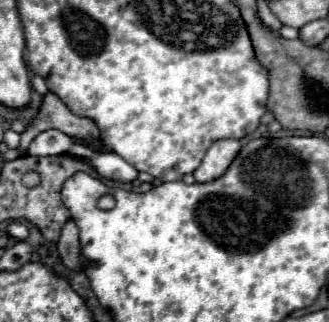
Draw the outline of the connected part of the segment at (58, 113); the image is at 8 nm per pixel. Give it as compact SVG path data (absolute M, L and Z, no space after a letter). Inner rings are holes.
M47 93L43 97L43 103L41 103L37 115L31 119L31 123L21 133L21 145L19 145L19 149L25 151L29 147L29 143L33 141L33 137L37 133L45 131L45 129L59 129L65 135L69 135L73 139L79 139L79 141L89 139L93 147L101 149L97 125L93 121L89 121L87 117L73 115L55 93Z

